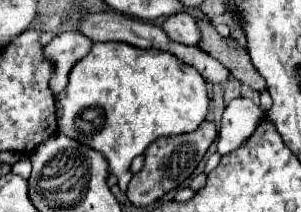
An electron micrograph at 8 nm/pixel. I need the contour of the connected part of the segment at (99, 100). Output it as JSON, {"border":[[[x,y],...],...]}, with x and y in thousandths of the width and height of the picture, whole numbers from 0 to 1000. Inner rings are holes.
{"border":[[[309,198],[302,236],[276,283],[249,292],[229,340],[229,387],[216,425],[189,453],[189,575],[196,623],[236,642],[243,660],[302,689],[362,764],[362,802],[395,840],[395,887],[422,887],[435,849],[429,774],[449,736],[528,642],[581,642],[648,613],[688,547],[694,462],[674,358],[641,330],[641,311],[608,302],[561,245],[522,226],[449,226],[409,198]]]}

